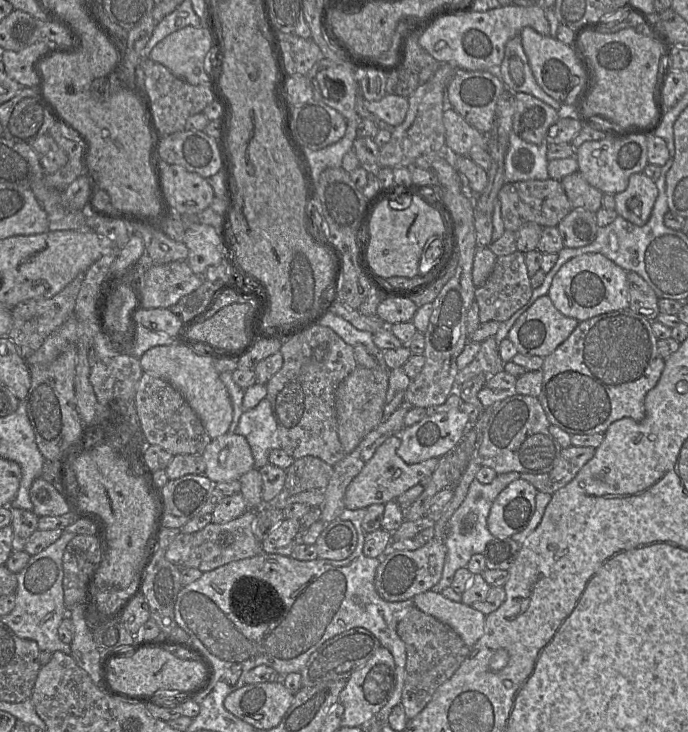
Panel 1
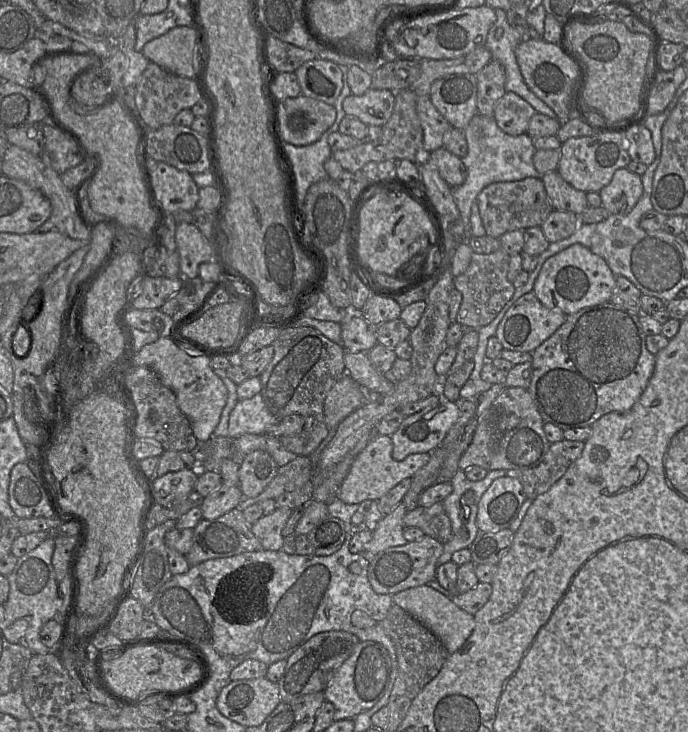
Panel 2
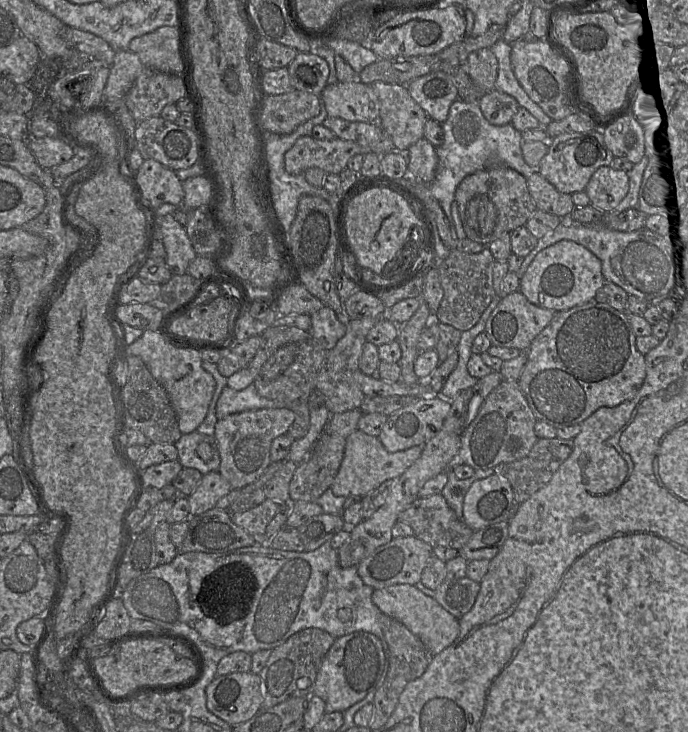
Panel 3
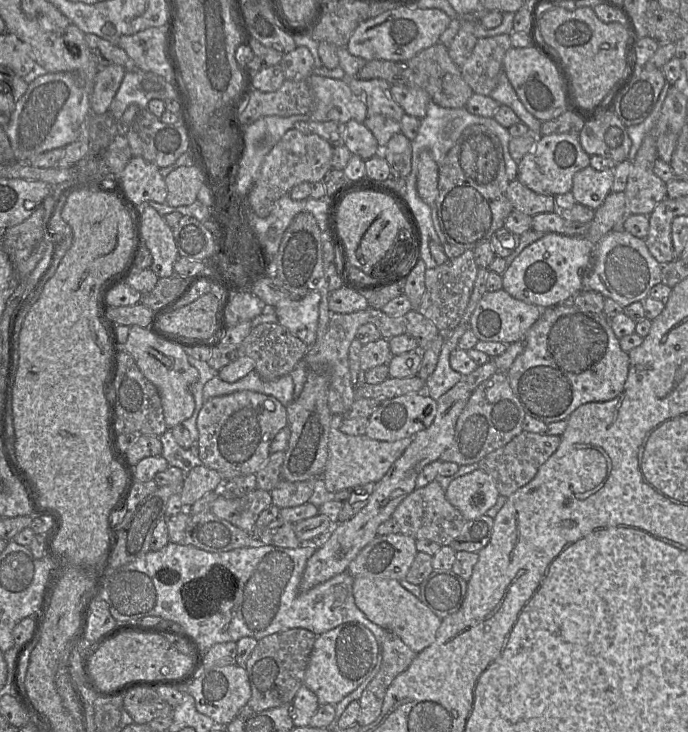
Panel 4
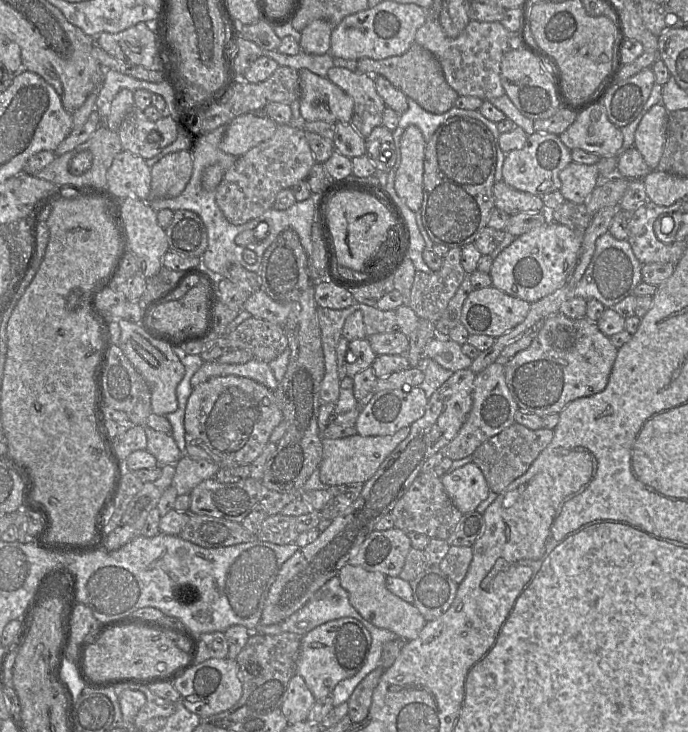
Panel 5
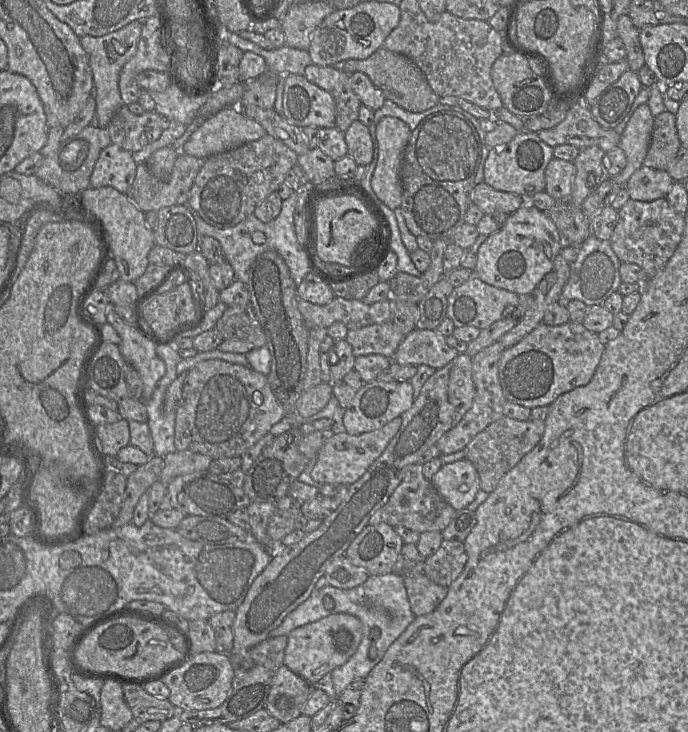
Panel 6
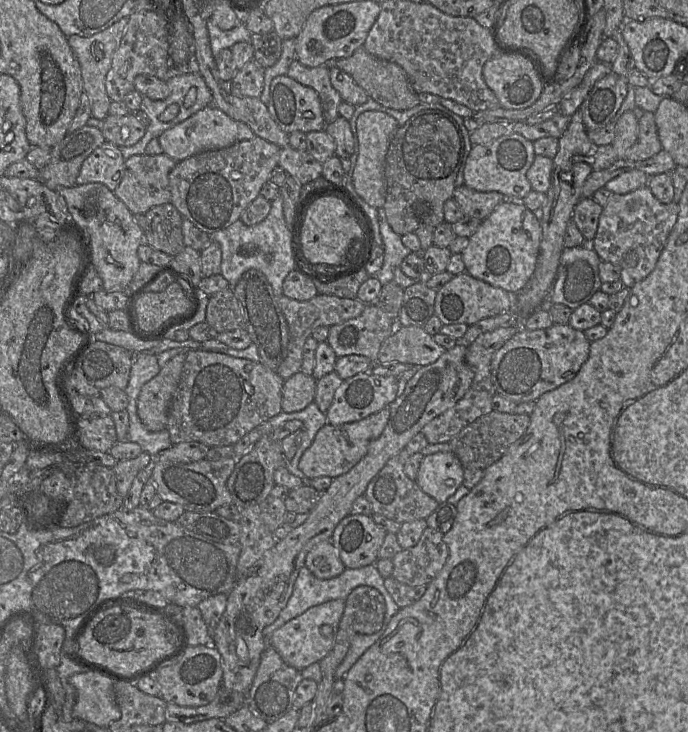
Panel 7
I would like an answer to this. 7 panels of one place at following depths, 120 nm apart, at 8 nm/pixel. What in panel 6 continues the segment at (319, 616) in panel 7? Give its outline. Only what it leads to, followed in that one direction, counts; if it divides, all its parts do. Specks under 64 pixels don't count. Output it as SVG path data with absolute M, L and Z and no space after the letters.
M333 613L318 621L292 630L287 635L284 665L310 686L334 669L344 665L353 656L363 637L363 624L354 615Z

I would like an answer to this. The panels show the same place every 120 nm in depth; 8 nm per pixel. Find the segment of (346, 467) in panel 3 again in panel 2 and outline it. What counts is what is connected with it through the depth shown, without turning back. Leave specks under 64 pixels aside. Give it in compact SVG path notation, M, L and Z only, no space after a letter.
M375 435L358 454L343 480L337 498L346 504L377 501L404 479L411 479L430 460L429 453L415 453L402 461L392 457L393 442L390 436Z

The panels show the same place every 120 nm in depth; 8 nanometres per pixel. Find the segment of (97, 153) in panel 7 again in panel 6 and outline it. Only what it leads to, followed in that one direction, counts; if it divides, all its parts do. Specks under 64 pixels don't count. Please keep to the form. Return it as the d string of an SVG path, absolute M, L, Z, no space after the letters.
M111 143L99 154L90 176L90 187L113 187L126 194L136 174L136 162L128 152Z

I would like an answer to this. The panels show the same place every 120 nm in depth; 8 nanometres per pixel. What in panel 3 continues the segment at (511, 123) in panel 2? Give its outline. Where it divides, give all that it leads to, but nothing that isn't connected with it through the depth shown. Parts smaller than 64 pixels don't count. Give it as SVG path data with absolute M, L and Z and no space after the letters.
M496 89L485 93L479 99L478 104L484 117L496 126L510 124L521 108L514 97Z

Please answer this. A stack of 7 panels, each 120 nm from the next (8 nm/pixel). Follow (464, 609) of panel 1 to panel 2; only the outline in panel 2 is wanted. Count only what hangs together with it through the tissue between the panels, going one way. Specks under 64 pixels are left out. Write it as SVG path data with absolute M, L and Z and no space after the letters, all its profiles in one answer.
M427 585L400 591L393 594L392 599L395 605L427 627L440 640L448 654L461 649L473 632L474 615L463 611L447 596Z

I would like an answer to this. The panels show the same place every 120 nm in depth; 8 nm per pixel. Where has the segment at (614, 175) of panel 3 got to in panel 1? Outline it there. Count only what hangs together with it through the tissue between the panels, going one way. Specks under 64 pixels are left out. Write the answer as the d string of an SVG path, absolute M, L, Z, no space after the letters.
M643 172L632 174L627 188L614 195L615 211L627 221L643 226L651 216L658 193L654 180Z

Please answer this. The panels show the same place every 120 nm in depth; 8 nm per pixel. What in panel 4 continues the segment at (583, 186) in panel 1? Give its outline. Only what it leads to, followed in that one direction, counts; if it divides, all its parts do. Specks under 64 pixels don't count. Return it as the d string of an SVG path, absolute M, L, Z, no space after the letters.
M517 179L509 182L507 194L514 210L530 216L558 210L553 196L538 194Z

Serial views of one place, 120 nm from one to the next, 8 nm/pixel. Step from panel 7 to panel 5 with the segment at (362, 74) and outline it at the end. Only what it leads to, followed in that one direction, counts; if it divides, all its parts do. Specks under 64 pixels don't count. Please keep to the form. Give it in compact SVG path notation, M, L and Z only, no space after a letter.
M416 43L399 56L381 60L360 58L357 60L355 71L384 77L424 110L434 114L442 114L450 110L455 106L455 101L459 97L459 94L447 83L438 59L429 50Z

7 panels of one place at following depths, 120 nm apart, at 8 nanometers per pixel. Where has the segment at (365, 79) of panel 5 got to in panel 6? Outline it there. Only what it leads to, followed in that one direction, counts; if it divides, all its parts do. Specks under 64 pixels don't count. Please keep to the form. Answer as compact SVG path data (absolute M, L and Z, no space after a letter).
M311 64L303 76L312 84L328 92L335 102L335 128L346 131L358 120L362 106L351 86L350 74L333 66Z

